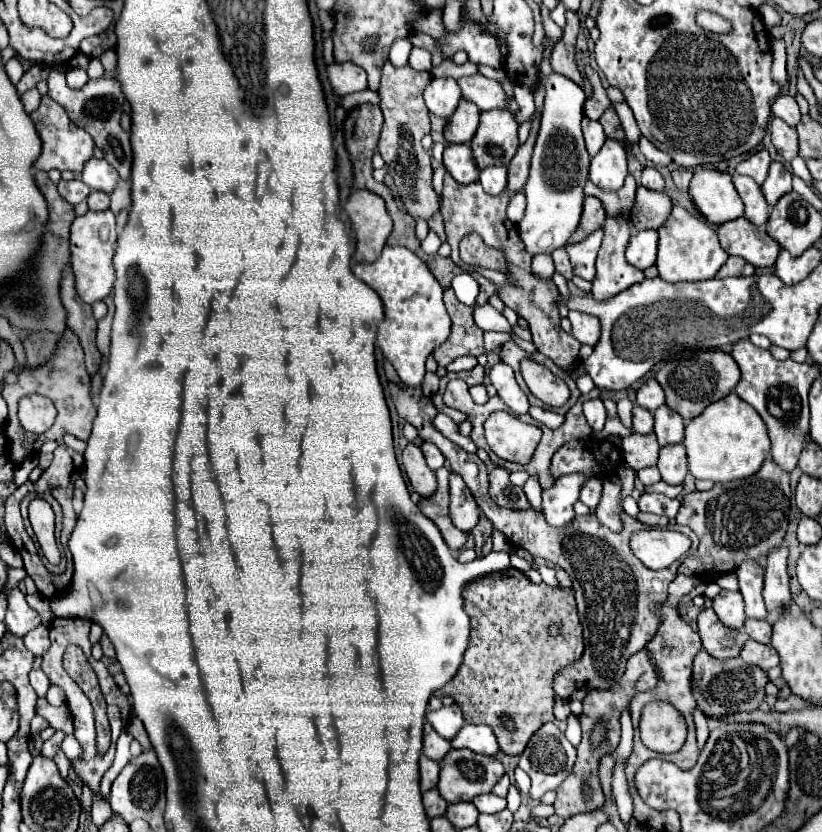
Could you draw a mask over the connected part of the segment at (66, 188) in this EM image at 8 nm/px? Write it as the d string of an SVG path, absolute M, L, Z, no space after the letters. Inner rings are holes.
M61 180L57 186L59 186L59 194L63 194L63 198L71 204L79 204L79 202L87 200L87 196L91 192L91 188L83 180L69 180L69 182Z

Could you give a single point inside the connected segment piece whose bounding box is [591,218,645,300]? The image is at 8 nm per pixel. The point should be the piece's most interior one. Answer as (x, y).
(614, 274)

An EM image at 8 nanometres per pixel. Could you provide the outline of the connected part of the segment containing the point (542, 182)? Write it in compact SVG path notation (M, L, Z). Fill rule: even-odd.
M551 74L545 84L545 106L541 112L541 128L535 142L531 170L525 184L527 210L525 218L517 224L519 236L525 242L527 252L531 254L551 254L555 248L565 246L569 236L577 230L583 200L585 200L585 184L589 180L589 162L591 156L585 148L581 134L581 118L585 92L573 80Z

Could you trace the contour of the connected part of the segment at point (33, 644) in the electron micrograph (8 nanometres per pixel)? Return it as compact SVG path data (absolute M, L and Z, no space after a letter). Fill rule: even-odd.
M37 626L35 630L31 630L25 636L25 646L27 650L31 650L35 656L43 656L49 650L49 628L47 626Z

